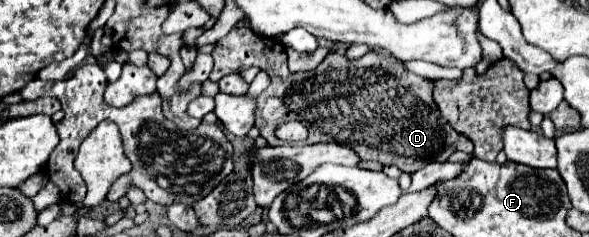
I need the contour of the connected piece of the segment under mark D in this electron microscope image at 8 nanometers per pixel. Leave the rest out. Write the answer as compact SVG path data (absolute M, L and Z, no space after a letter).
M234 27L226 37L222 37L214 51L214 69L210 73L212 81L220 81L226 73L240 73L248 67L258 67L266 71L272 79L272 85L260 95L260 101L256 105L256 127L260 135L268 141L268 145L282 145L282 141L274 135L276 127L284 121L300 121L308 127L310 135L306 143L328 143L328 141L338 141L338 143L348 143L364 161L378 161L382 165L396 165L404 173L414 173L422 169L424 165L432 161L446 161L448 155L456 149L470 153L472 151L472 141L468 137L456 133L448 121L440 115L438 107L432 101L432 87L428 79L422 79L414 73L404 71L402 67L394 67L394 59L388 59L378 53L366 53L360 59L346 59L340 53L328 53L326 59L312 71L304 73L290 73L288 63L286 63L286 51L284 45L278 43L274 37L260 37L252 33L250 29L244 27Z

